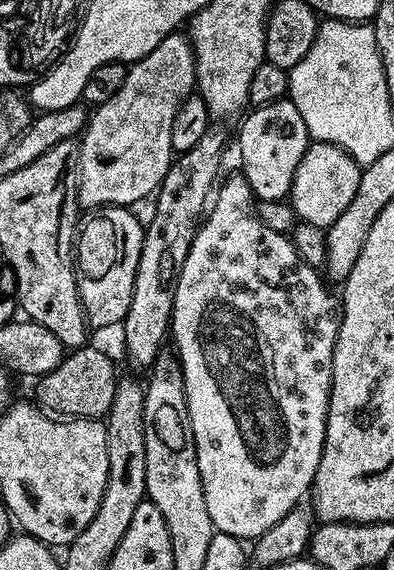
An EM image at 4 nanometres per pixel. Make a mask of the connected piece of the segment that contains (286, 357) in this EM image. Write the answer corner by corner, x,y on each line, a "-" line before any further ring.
236,170
226,176
223,177
224,185
222,180
202,223
197,227
196,237
193,238
190,250
186,254
186,262
182,265
182,274
178,278
174,294
170,340
171,343
176,343
174,352
184,375
186,402
190,406
190,426
194,430
194,446
200,467
202,490
206,494
206,510
210,510
213,529
237,536
241,542
252,542
266,530
270,530
270,526
274,526
278,518
282,518
295,504
301,503
309,495
314,474
318,470
318,462
322,458
332,385
332,355
336,335
340,329
340,316
337,297
335,300
328,293
329,285
325,277
317,269
302,262
298,250
285,233
270,230
266,222
256,217
252,187
246,182
243,171

